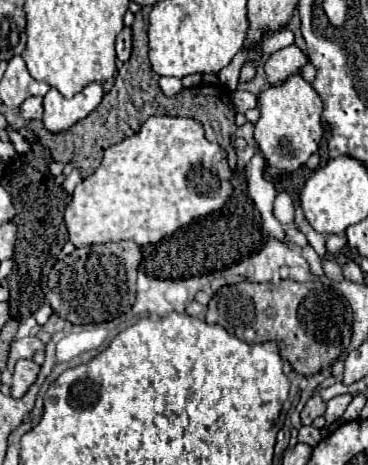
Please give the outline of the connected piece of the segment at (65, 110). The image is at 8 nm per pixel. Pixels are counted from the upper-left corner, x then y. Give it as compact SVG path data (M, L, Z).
M88 83L72 99L62 97L62 93L52 87L44 95L44 127L52 133L70 129L74 123L88 117L100 105L102 95L104 91L100 83Z

